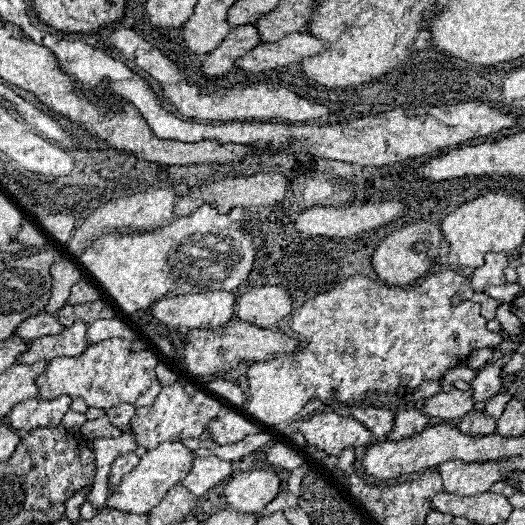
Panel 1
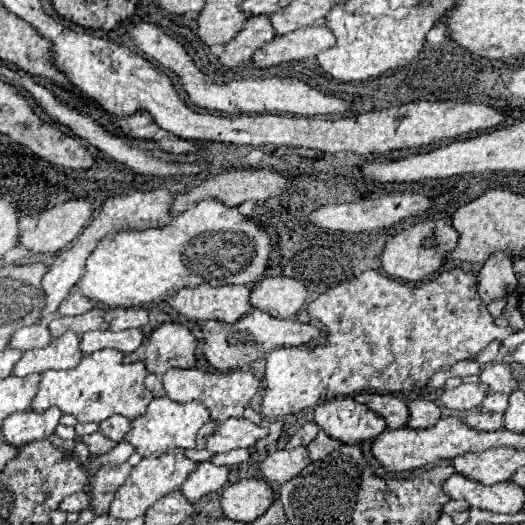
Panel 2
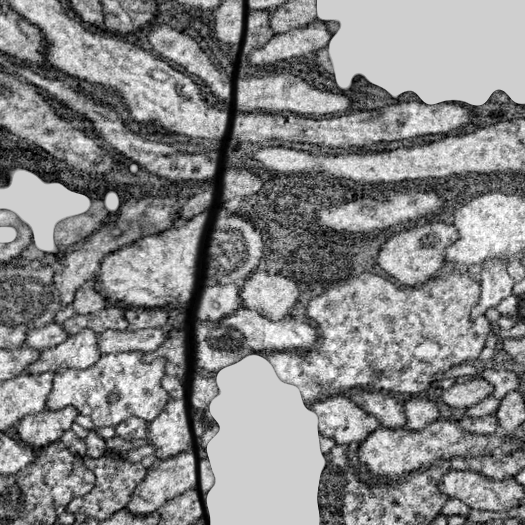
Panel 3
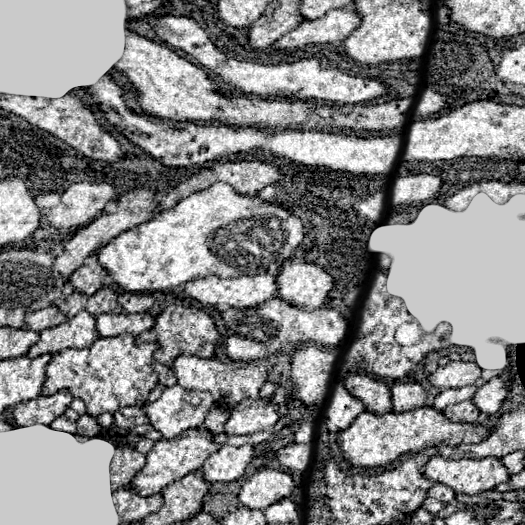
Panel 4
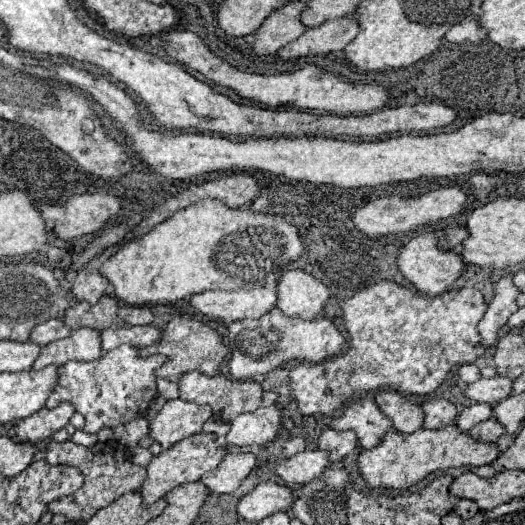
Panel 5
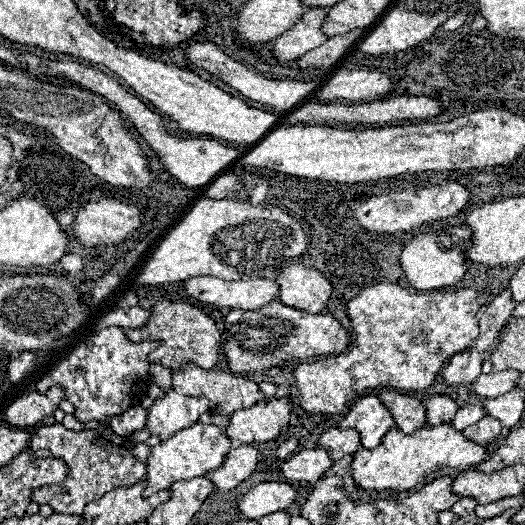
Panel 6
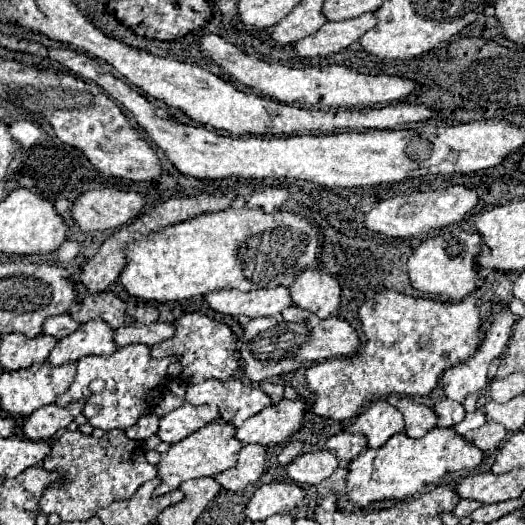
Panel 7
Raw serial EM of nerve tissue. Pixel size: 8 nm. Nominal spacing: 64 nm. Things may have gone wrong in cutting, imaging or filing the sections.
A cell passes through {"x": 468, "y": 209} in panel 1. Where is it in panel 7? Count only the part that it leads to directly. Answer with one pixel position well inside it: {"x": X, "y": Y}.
{"x": 519, "y": 233}

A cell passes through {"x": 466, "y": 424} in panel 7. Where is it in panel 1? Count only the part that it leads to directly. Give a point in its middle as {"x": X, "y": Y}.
{"x": 495, "y": 406}

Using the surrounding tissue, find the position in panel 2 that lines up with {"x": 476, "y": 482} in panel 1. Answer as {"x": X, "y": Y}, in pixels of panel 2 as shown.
{"x": 486, "y": 472}

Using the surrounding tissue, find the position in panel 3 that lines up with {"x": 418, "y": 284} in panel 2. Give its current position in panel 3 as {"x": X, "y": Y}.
{"x": 411, "y": 284}

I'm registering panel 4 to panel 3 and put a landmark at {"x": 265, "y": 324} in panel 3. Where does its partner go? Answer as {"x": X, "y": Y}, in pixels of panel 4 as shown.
{"x": 289, "y": 313}

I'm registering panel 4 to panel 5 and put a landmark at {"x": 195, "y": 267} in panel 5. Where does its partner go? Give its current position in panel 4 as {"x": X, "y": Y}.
{"x": 200, "y": 254}

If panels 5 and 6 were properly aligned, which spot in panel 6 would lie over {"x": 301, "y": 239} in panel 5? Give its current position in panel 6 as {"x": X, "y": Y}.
{"x": 295, "y": 233}

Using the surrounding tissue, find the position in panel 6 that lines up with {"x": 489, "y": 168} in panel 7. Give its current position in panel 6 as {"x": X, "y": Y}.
{"x": 486, "y": 165}

